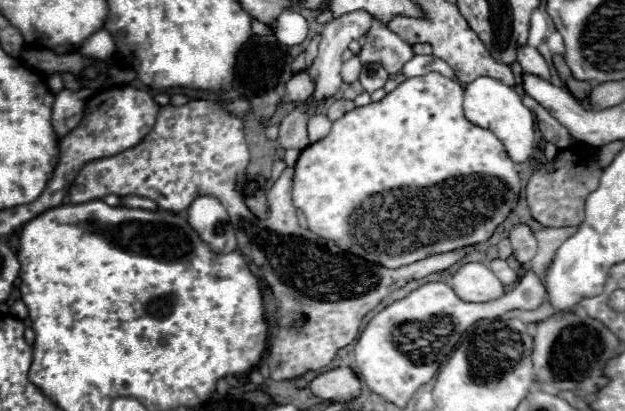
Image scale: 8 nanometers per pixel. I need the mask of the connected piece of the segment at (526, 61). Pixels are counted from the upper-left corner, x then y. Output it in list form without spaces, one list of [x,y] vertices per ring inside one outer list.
[[[523,46],[519,48],[517,52],[517,62],[521,64],[523,72],[525,74],[533,74],[533,76],[539,76],[543,80],[549,80],[551,74],[549,74],[549,66],[545,62],[545,58],[531,46]]]

